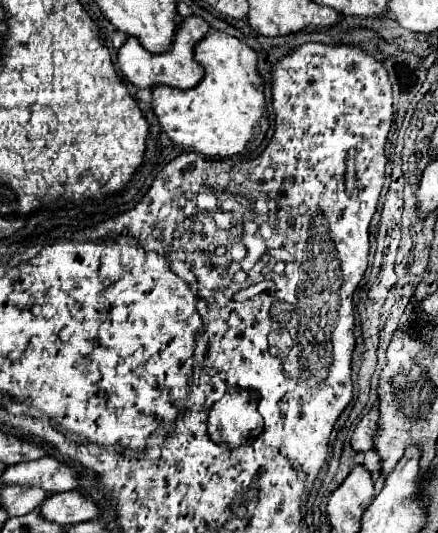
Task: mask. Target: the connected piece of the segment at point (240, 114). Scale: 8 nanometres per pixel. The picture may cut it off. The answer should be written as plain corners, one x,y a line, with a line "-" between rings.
209,31
207,37
197,43
195,59
205,67
205,77
197,87
187,91
173,87
153,89
153,111
159,117
163,131
169,135
173,143
191,147
207,157
231,157
231,155
245,155
249,151
255,151
269,129
269,113
265,109
265,95
263,95
265,87
257,71
257,61
259,61
257,53
237,37
231,37
223,31

